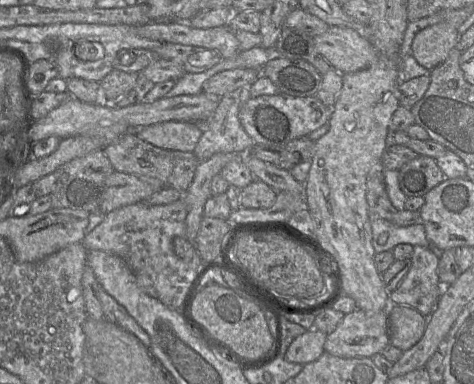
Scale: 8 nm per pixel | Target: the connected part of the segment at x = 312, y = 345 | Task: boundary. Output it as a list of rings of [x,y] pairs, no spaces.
[[[308,329],[295,338],[285,352],[285,359],[301,365],[317,360],[324,352],[327,335],[319,330]]]

